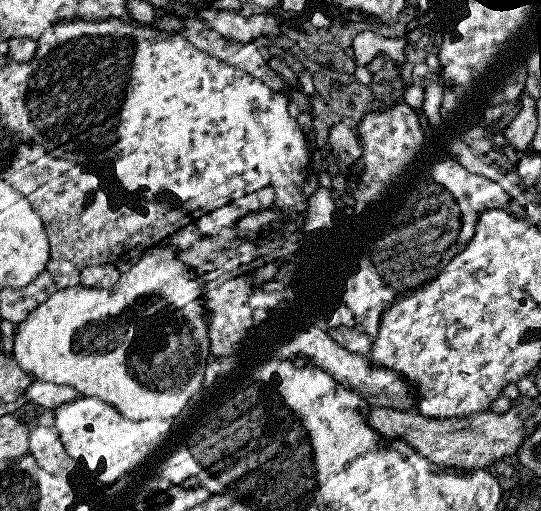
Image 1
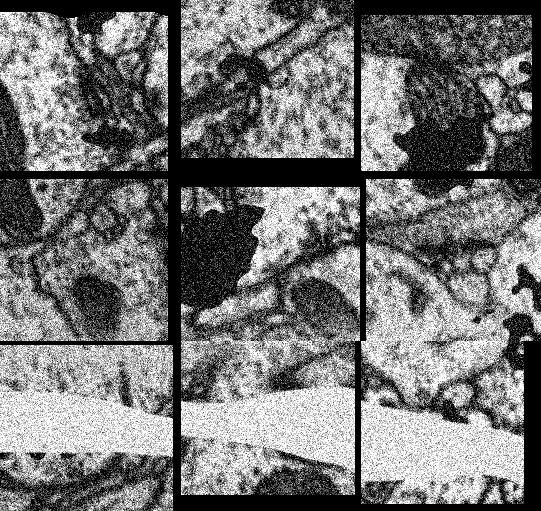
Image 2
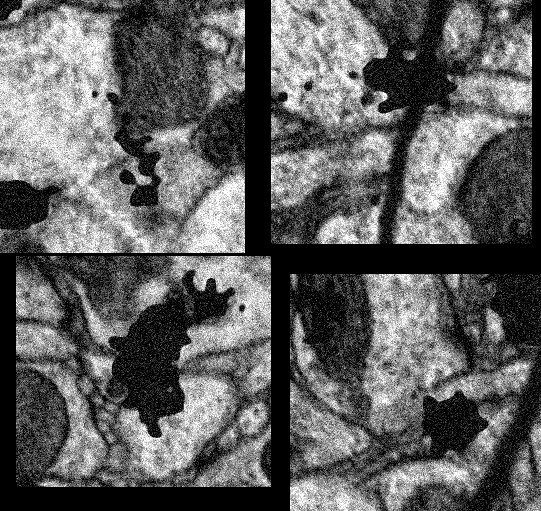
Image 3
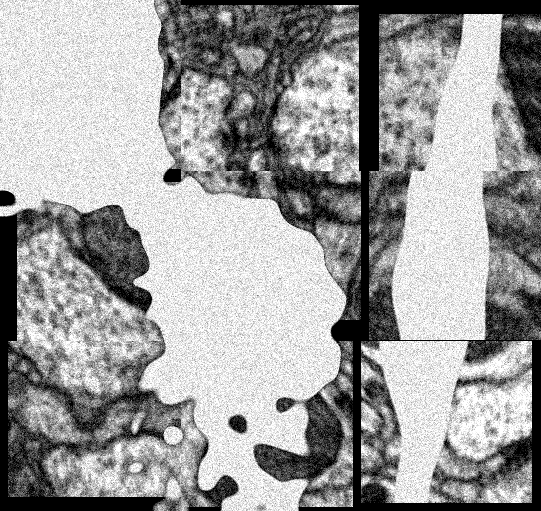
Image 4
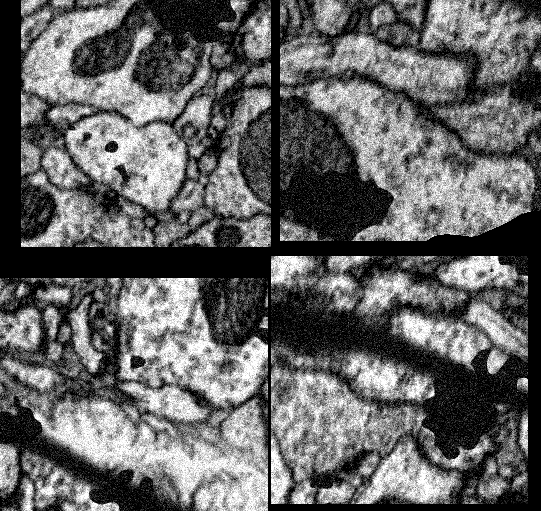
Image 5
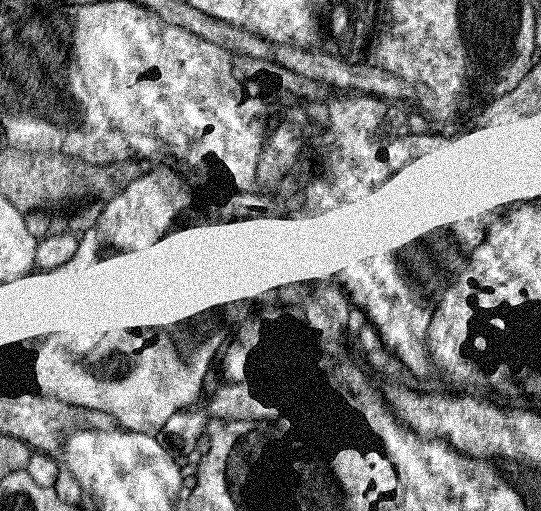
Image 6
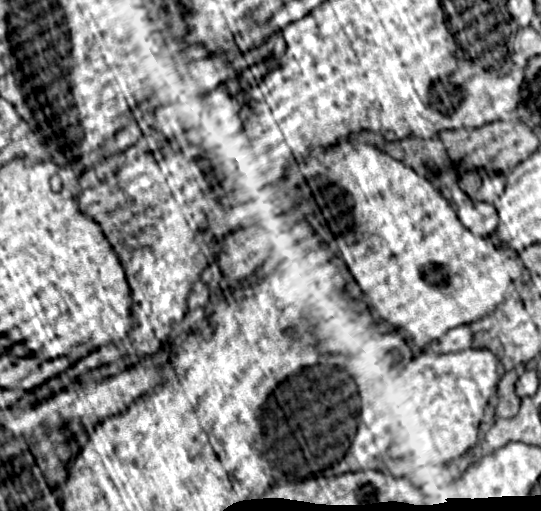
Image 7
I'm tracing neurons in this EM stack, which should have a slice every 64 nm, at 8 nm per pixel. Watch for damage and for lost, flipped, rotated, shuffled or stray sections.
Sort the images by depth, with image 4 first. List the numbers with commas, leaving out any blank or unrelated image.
4, 1, 5, 3, 6, 2, 7

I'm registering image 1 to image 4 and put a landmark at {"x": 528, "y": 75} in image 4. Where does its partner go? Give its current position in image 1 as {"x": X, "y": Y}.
{"x": 107, "y": 77}

